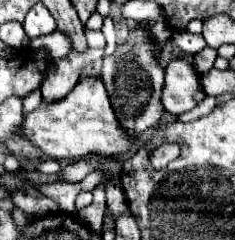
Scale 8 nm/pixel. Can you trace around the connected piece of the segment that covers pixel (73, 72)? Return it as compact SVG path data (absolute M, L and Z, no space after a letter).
M90 48L84 54L70 54L68 60L54 60L52 66L48 68L48 72L44 74L42 80L42 100L44 102L56 102L64 96L68 96L68 92L76 86L78 76L82 72L84 66L92 64L94 60L104 58L104 50L102 48Z

